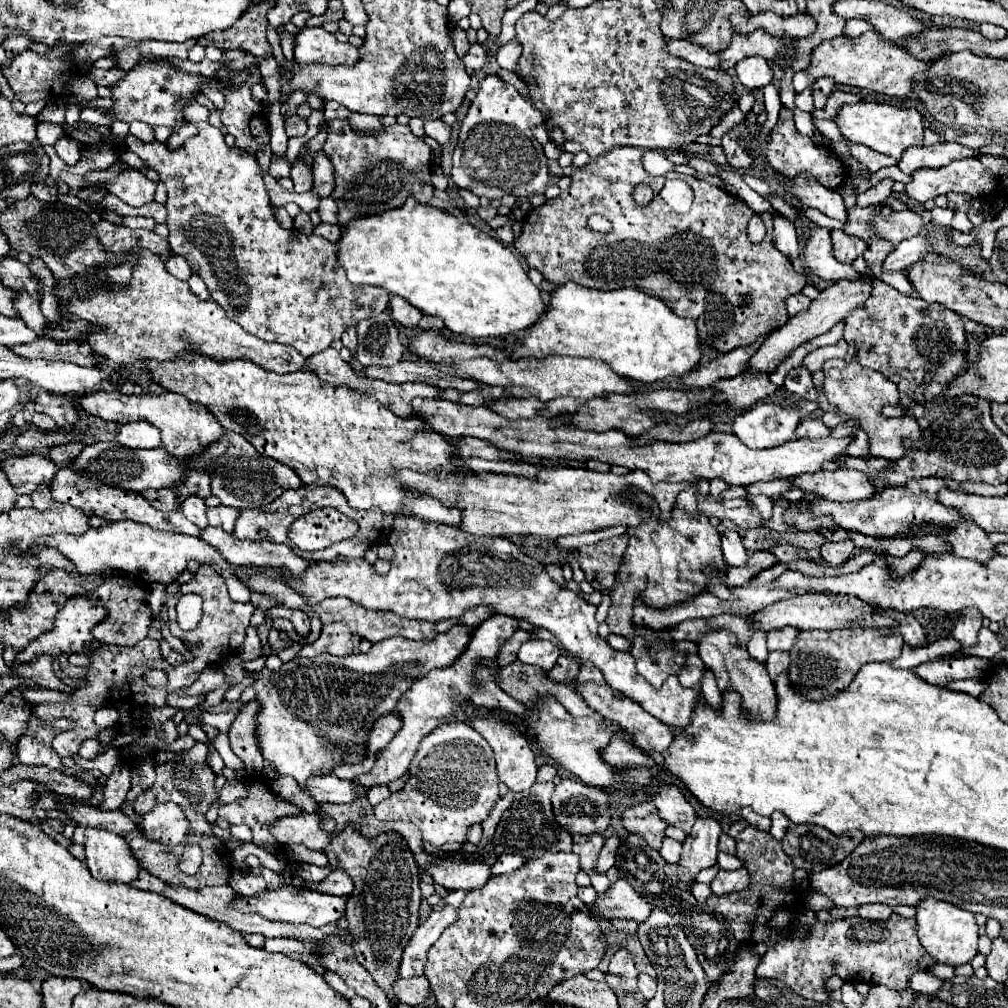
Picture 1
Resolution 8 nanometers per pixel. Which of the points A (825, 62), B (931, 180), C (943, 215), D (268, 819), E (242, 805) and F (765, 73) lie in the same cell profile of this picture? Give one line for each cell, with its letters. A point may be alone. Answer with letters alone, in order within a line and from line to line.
A
B
C
D E
F

